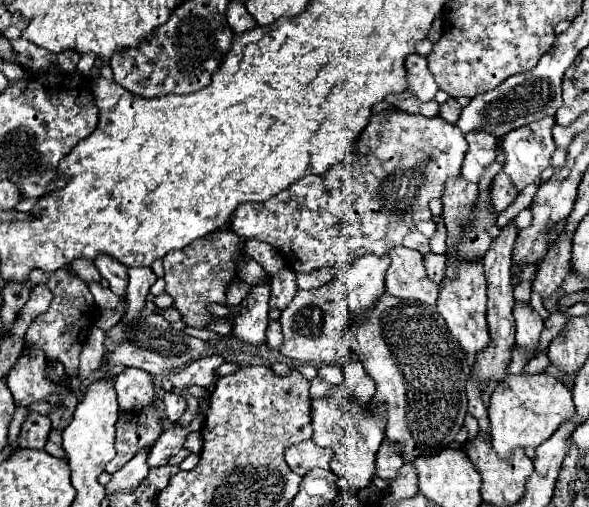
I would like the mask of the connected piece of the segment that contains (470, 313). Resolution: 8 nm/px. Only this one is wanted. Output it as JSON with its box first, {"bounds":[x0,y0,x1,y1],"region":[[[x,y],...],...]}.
{"bounds":[438,262,490,356],"region":[[[472,262],[472,266],[464,266],[456,282],[448,282],[448,286],[440,286],[438,312],[444,316],[452,338],[460,342],[462,350],[468,356],[476,356],[478,352],[490,346],[490,332],[486,322],[486,282],[480,262]]]}

